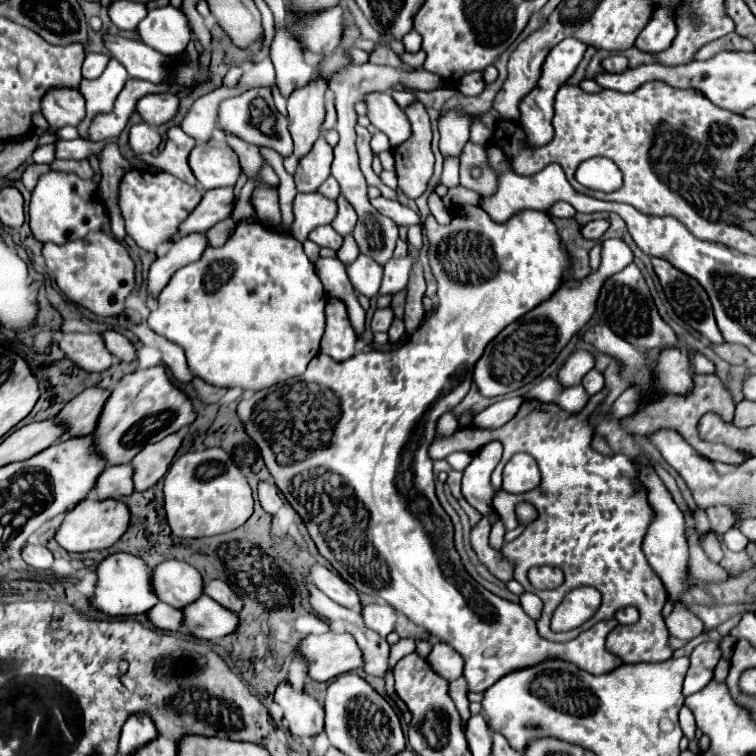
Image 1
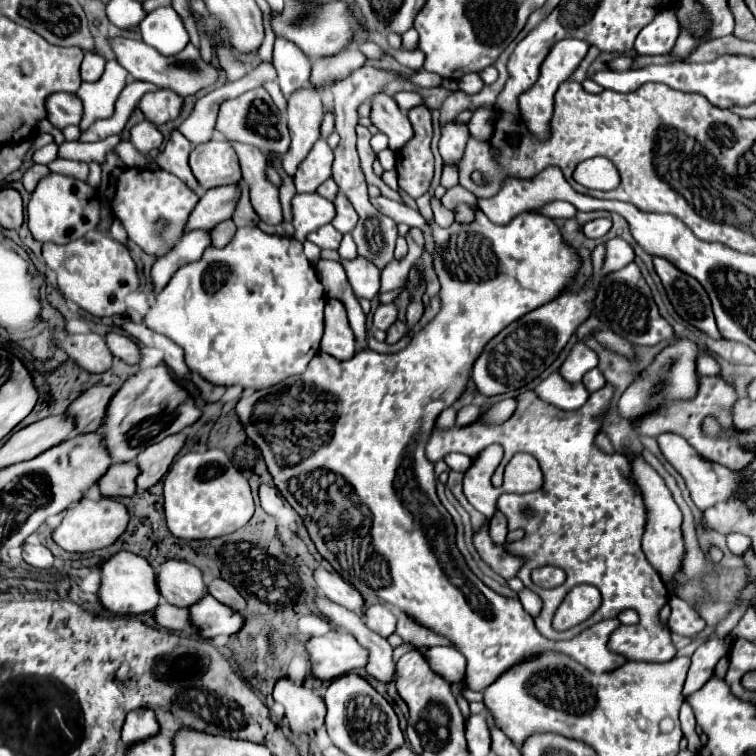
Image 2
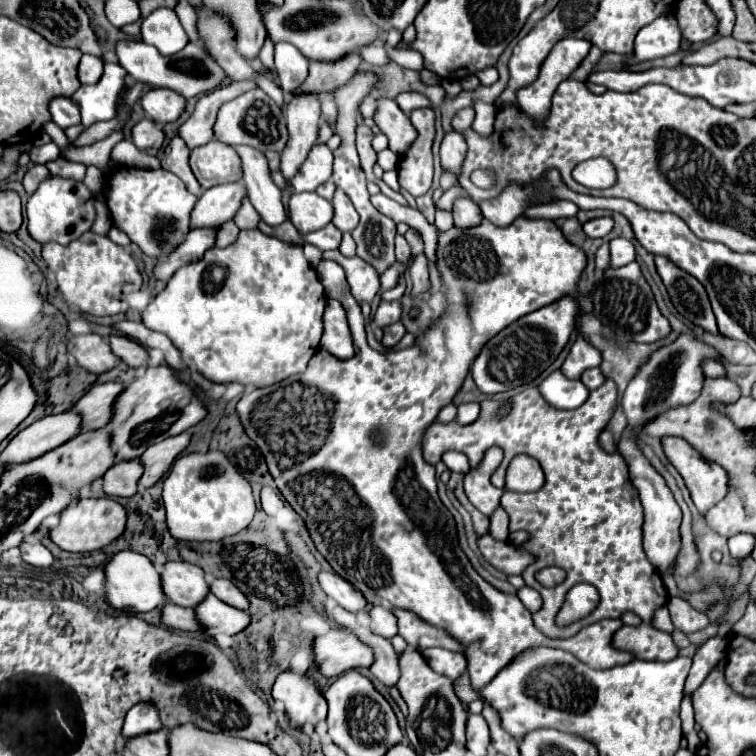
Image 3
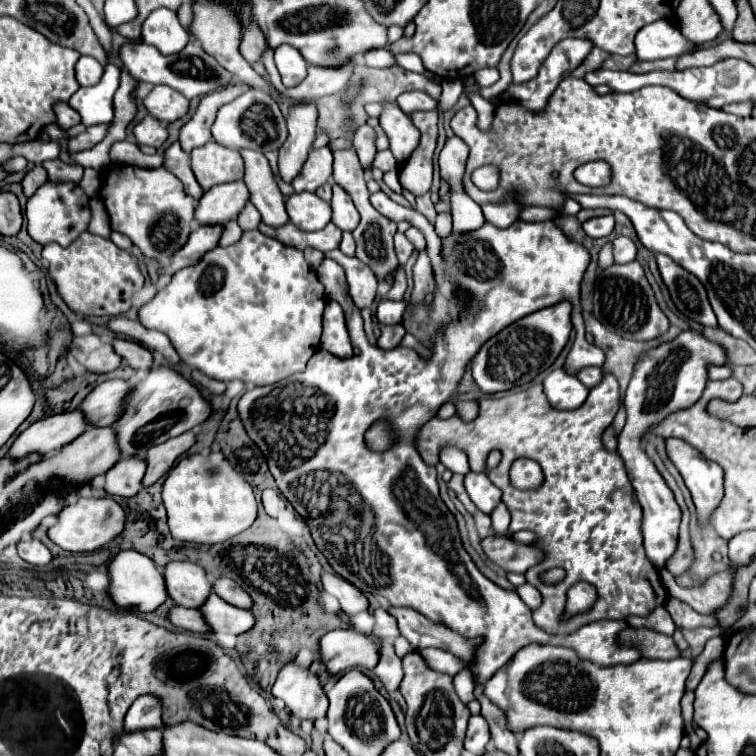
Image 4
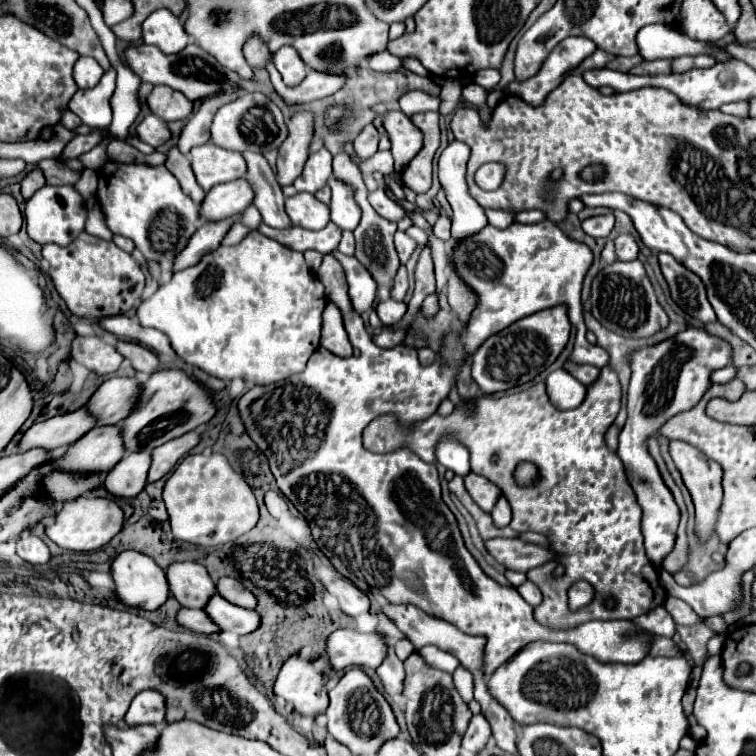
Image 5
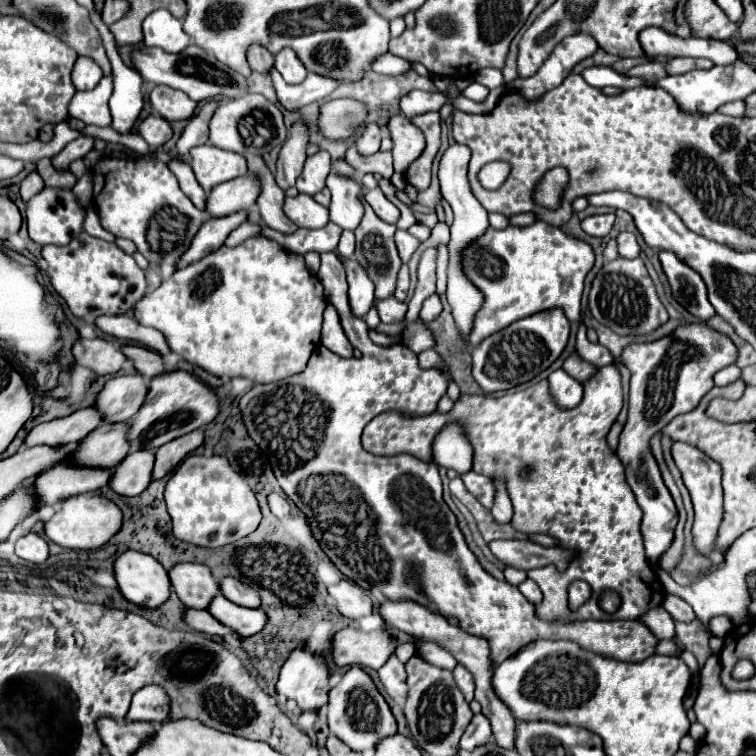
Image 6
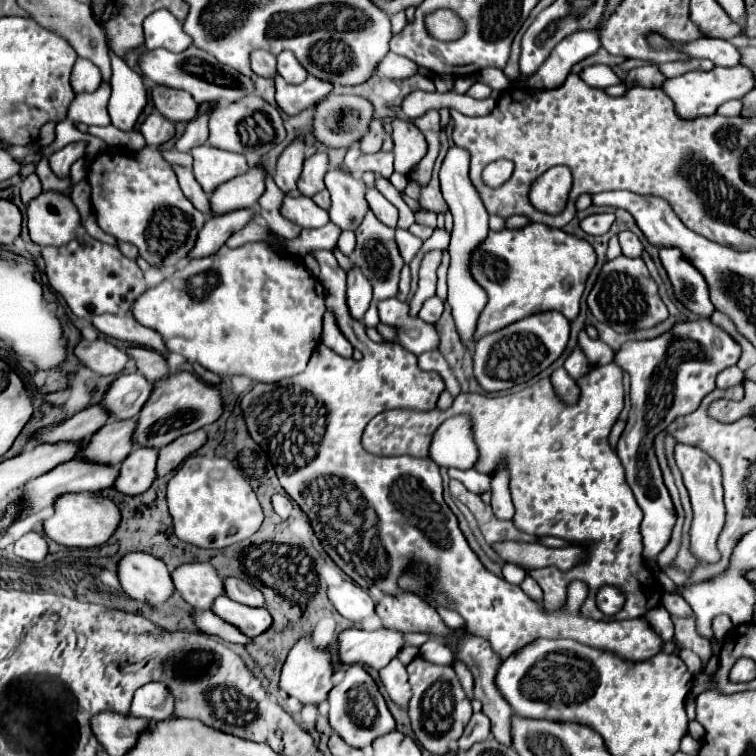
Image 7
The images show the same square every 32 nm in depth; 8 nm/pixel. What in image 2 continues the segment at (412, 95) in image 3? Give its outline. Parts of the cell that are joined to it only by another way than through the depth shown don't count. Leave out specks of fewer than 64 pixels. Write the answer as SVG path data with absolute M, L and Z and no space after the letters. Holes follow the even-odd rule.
M398 92L398 94L394 94L394 100L402 112L408 112L408 108L422 104L422 98L416 92Z

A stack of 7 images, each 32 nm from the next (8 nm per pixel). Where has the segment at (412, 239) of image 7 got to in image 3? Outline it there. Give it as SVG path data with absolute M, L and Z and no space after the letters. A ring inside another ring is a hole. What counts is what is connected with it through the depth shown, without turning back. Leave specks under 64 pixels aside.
M398 234L396 236L396 258L398 258L398 262L404 262L404 260L408 260L408 256L410 256L410 246L408 246L406 238Z

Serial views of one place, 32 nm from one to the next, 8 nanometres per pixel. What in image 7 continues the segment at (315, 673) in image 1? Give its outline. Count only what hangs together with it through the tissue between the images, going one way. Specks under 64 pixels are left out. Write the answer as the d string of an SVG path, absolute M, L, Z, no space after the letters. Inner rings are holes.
M348 628L338 634L340 664L362 664L380 670L398 654L402 646L402 634L388 628L378 628L370 632Z

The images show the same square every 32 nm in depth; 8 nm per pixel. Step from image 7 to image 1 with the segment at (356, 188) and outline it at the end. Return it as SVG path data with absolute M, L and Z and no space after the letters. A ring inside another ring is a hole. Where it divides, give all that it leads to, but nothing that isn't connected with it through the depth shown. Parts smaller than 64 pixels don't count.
M340 196L336 202L338 202L338 216L332 220L332 228L340 236L348 236L348 234L352 234L358 216L356 216L354 208L348 204L348 200L344 196Z

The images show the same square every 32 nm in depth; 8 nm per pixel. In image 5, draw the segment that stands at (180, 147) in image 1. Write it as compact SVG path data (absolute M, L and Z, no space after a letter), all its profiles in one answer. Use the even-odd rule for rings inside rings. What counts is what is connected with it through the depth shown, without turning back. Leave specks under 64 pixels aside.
M172 146L172 148L168 150L168 158L166 158L164 166L180 180L182 190L184 190L196 204L200 204L206 192L196 184L194 172L192 172L192 168L190 168L190 160L188 160L186 154L178 152L178 146Z

